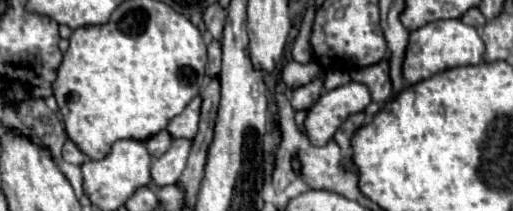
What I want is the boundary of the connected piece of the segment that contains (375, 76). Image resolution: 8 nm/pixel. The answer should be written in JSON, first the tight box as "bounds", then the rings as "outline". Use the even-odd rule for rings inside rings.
{"bounds":[351,60,391,102],"outline":[[[383,60],[371,68],[351,70],[351,80],[361,82],[371,90],[375,102],[387,102],[391,98],[391,80],[389,80],[389,62]]]}

